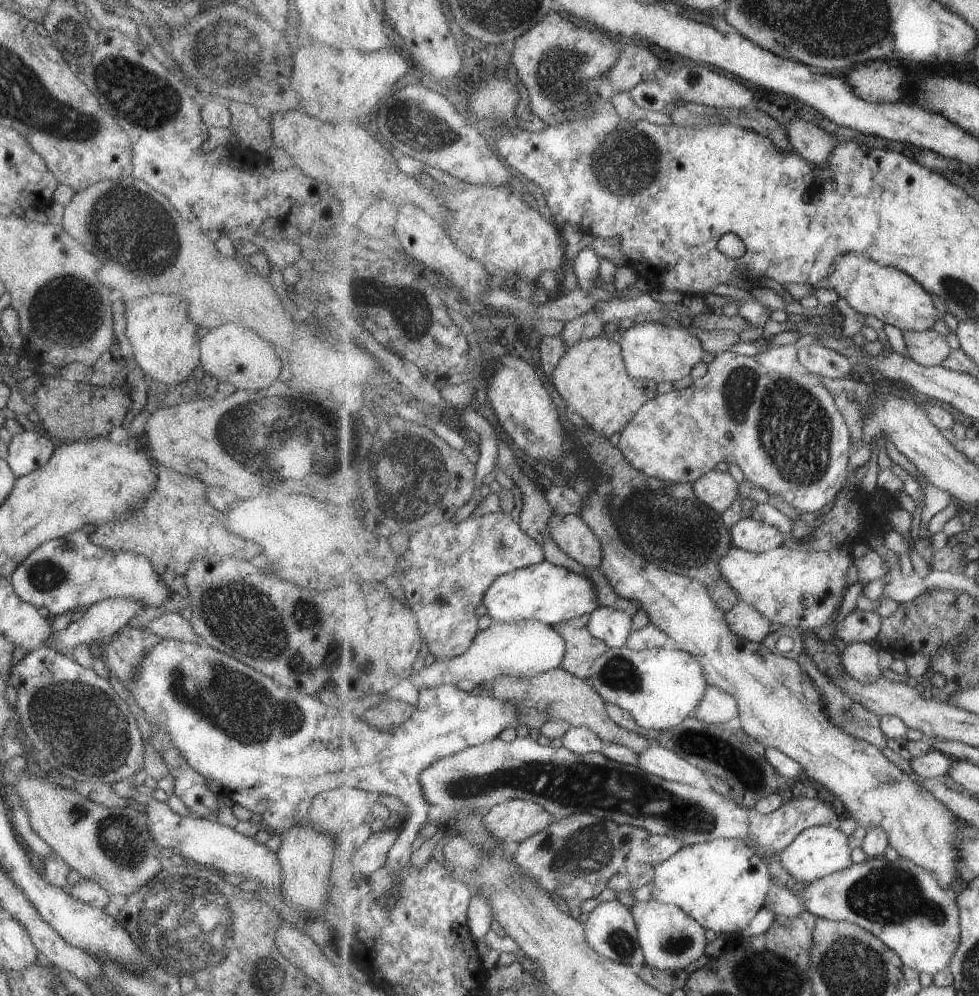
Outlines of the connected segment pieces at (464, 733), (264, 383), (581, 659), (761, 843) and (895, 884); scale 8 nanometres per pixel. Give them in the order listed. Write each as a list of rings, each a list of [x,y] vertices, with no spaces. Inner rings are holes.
[[[162,638],[145,650],[127,692],[143,712],[146,722],[169,736],[174,748],[197,774],[201,774],[207,783],[219,782],[234,804],[251,810],[262,827],[268,830],[304,823],[305,820],[301,818],[307,812],[307,802],[311,802],[311,798],[323,790],[361,788],[375,790],[381,796],[399,796],[409,816],[388,854],[386,866],[391,874],[399,874],[411,865],[413,842],[419,836],[421,826],[432,820],[434,807],[425,800],[421,772],[442,758],[495,740],[507,728],[523,726],[519,704],[487,694],[473,695],[458,690],[453,684],[441,684],[421,688],[413,716],[395,732],[382,731],[371,727],[359,709],[341,710],[331,705],[325,706],[320,699],[315,700],[311,695],[276,683],[274,679],[210,646],[172,638]]]
[[[234,322],[208,330],[198,343],[199,364],[203,372],[215,381],[229,382],[236,389],[259,390],[268,387],[277,380],[284,363],[279,359],[277,350],[256,332]]]
[[[584,614],[573,620],[552,624],[567,640],[562,667],[586,681],[592,675],[593,664],[609,650],[608,644],[593,636],[589,630],[591,618],[592,615]]]
[[[792,796],[791,800],[777,808],[775,812],[769,814],[754,813],[751,817],[752,836],[759,850],[765,852],[767,858],[775,858],[781,854],[784,848],[787,848],[804,830],[817,825],[836,825],[839,815],[835,812],[833,806],[819,798],[806,798]]]
[[[883,856],[869,858],[862,863],[853,863],[845,870],[809,883],[797,898],[803,902],[804,908],[815,916],[847,921],[869,929],[869,932],[881,937],[890,949],[895,950],[909,968],[921,974],[929,973],[934,977],[939,970],[947,968],[961,944],[961,911],[957,904],[958,895],[945,888],[933,872],[905,858],[898,857],[890,862]]]

